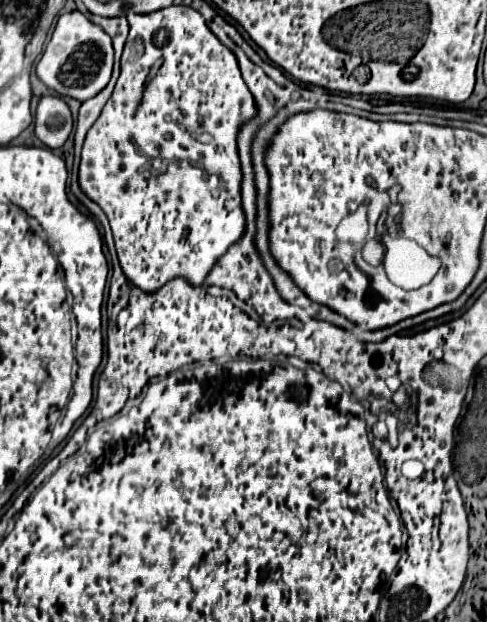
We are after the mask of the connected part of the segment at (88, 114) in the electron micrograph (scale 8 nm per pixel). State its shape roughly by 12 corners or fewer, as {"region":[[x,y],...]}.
{"region":[[111,90],[81,104],[77,120],[77,140],[99,118]]}

